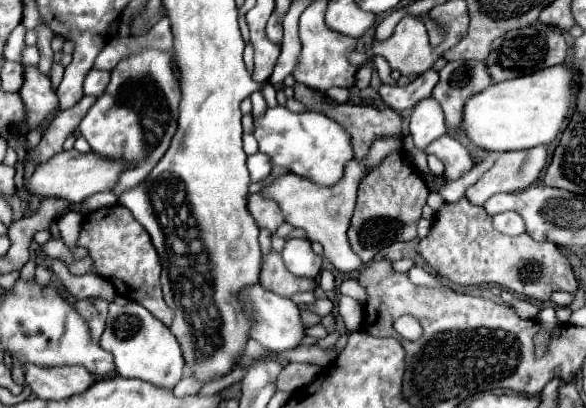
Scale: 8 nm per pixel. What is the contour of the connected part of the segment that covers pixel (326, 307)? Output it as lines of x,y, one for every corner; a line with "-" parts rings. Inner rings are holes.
323,297
323,299
317,299
317,303
313,303
313,305
299,305
299,307
307,307
307,309
311,309
313,313
325,317
325,315
329,315
329,313
333,311
333,301
327,299
327,297

